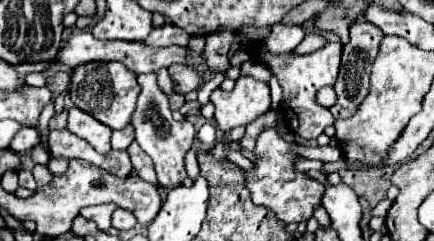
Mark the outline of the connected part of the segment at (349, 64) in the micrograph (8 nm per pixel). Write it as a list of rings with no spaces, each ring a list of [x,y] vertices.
[[[357,22],[351,26],[351,36],[349,42],[343,46],[343,60],[341,60],[341,70],[335,82],[335,92],[337,92],[337,102],[329,108],[335,118],[349,118],[351,112],[355,112],[355,106],[365,98],[367,86],[369,86],[369,72],[371,72],[371,62],[377,56],[379,42],[383,38],[383,32],[371,24],[371,22]]]

